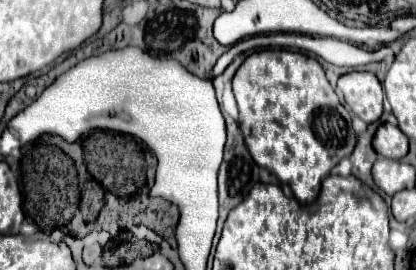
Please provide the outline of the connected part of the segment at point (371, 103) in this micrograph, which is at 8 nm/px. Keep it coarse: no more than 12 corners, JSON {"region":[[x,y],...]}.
{"region":[[370,72],[338,80],[350,110],[364,122],[382,114],[384,90]]}

